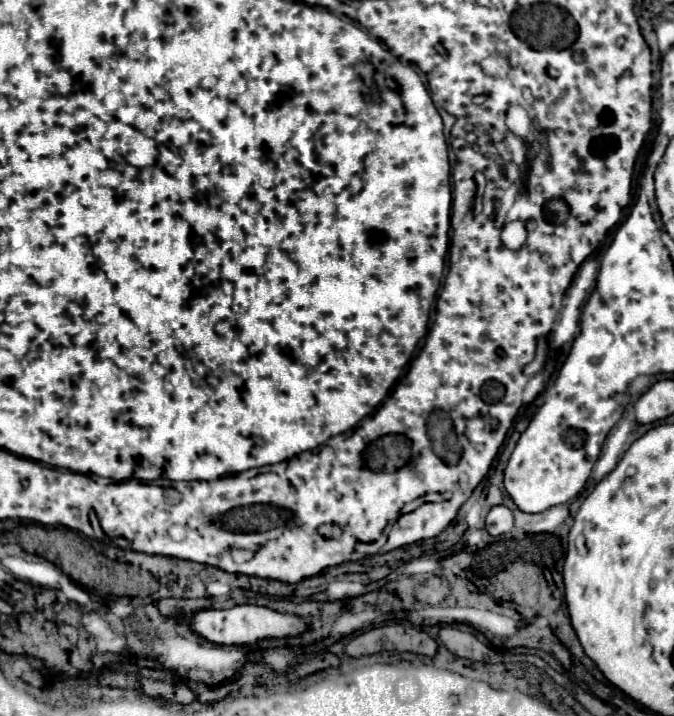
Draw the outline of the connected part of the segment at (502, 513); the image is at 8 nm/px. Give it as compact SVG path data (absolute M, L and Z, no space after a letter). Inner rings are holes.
M494 506L486 516L486 530L492 536L500 536L510 532L514 526L514 516L506 506Z

